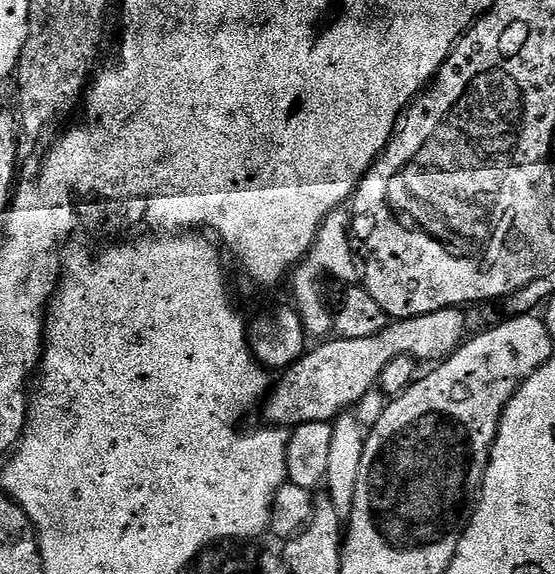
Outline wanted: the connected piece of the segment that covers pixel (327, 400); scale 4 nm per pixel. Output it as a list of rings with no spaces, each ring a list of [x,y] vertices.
[[[462,307],[442,308],[433,314],[395,320],[388,323],[385,330],[369,338],[324,339],[319,342],[324,344],[317,345],[315,349],[312,347],[297,363],[280,375],[283,377],[276,384],[274,381],[262,405],[263,416],[267,419],[264,421],[284,430],[309,422],[334,421],[336,416],[354,409],[359,399],[370,388],[378,385],[381,370],[385,370],[385,366],[389,366],[393,358],[411,356],[416,362],[446,360],[468,339],[467,316],[463,312],[466,311]]]

